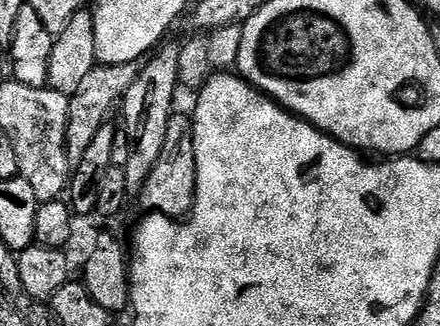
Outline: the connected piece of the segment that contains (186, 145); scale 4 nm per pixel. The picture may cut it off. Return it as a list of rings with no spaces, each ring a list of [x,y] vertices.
[[[181,111],[175,112],[168,123],[168,135],[164,137],[164,151],[152,169],[140,194],[147,214],[159,213],[165,217],[185,219],[194,210],[196,199],[196,147],[194,146],[194,122]]]

